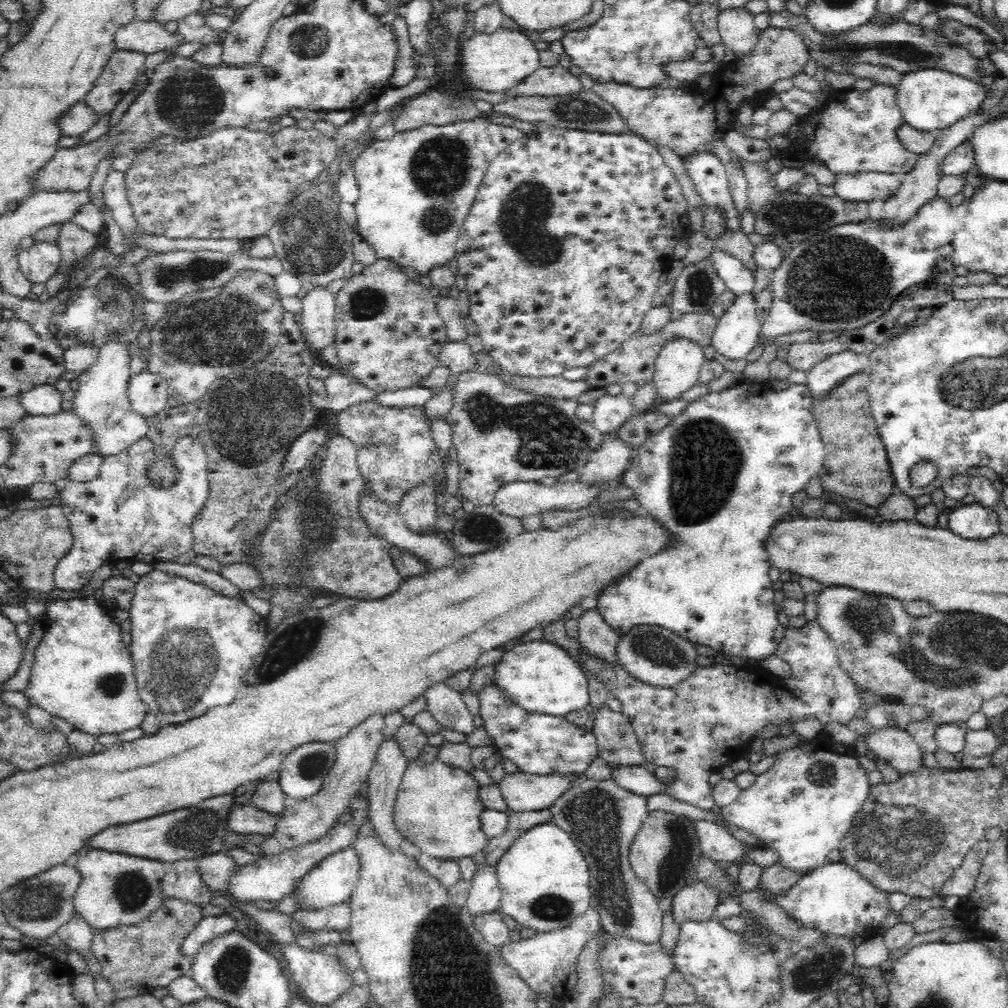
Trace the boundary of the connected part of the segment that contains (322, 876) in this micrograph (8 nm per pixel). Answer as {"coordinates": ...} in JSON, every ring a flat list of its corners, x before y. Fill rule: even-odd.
{"coordinates":[[352,845,322,860,294,886,291,894,298,897,298,903,300,903,298,908,300,910,316,910,338,903,348,903,354,887,358,884,360,864,357,852]]}

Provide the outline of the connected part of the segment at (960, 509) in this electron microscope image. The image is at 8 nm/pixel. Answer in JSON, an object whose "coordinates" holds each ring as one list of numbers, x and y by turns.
{"coordinates":[[978,503,956,504,948,510,948,528,966,540,986,540,999,533,998,514]]}

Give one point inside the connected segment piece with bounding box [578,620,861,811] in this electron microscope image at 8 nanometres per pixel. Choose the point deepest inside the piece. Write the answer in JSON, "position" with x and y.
{"position":[709,720]}

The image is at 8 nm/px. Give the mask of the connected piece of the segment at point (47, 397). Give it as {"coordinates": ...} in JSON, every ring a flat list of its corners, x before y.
{"coordinates":[[41,385,18,394,20,405,28,415,52,416,62,411,62,392,54,385]]}

